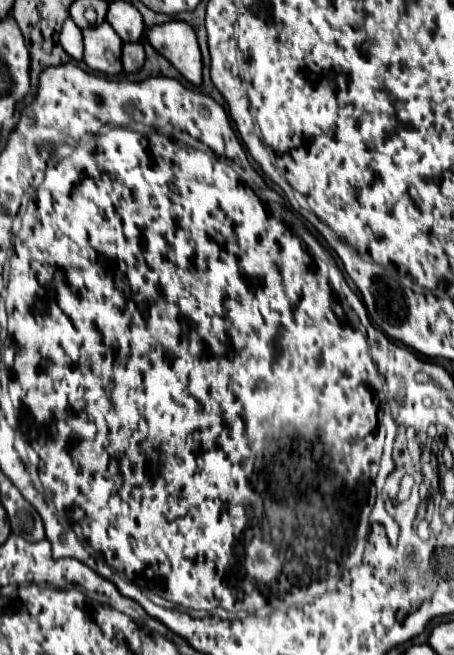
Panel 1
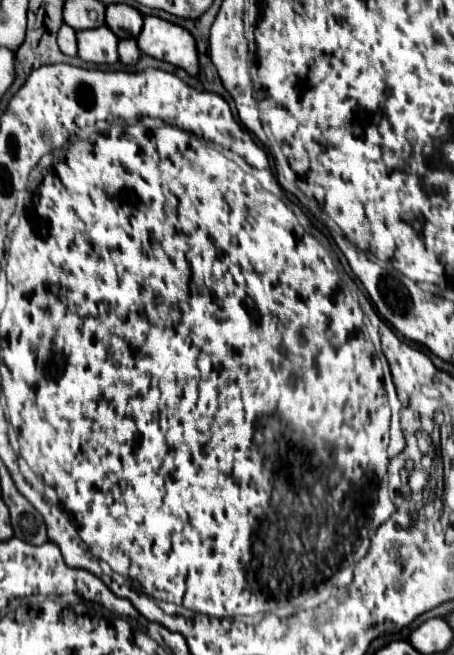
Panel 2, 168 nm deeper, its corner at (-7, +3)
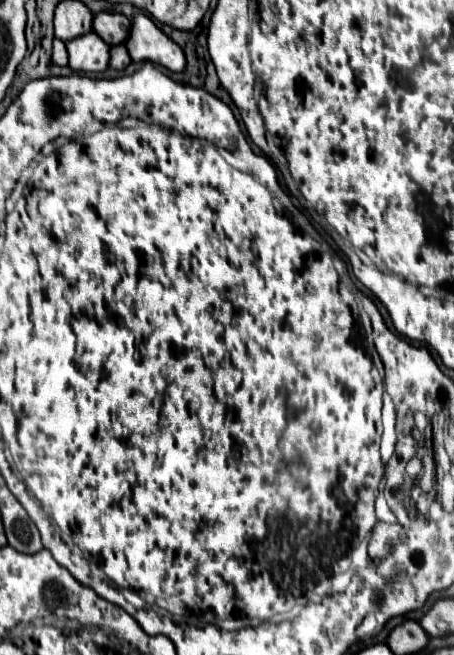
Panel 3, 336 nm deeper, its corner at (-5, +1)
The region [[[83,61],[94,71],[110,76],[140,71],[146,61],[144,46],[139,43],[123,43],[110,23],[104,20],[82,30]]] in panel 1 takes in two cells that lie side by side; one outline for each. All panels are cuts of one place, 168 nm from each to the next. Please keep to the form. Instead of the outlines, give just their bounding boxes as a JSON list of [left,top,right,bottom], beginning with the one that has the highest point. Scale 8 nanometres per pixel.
[[82,20,123,77],[122,43,146,74]]

